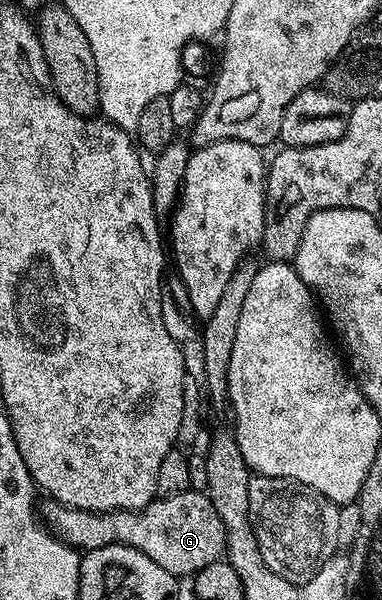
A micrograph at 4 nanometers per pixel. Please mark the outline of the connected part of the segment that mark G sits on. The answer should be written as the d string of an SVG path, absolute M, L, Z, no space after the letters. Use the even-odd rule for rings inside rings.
M186 492L158 496L136 512L89 512L62 504L59 500L43 499L40 519L58 539L71 548L101 550L104 546L123 544L127 550L152 558L156 566L164 566L168 574L179 578L193 577L204 566L223 559L226 550L224 522L216 514L216 506L205 492Z

